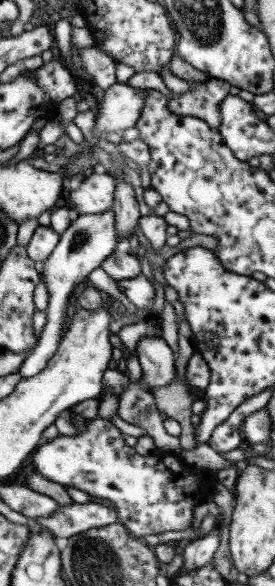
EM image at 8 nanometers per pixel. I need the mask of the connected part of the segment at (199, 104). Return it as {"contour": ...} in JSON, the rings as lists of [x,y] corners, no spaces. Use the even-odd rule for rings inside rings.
{"contour":[[[211,78],[205,83],[197,83],[187,93],[169,99],[168,111],[178,117],[197,117],[209,122],[211,128],[219,129],[221,115],[218,107],[228,97],[232,86],[225,81]]]}

